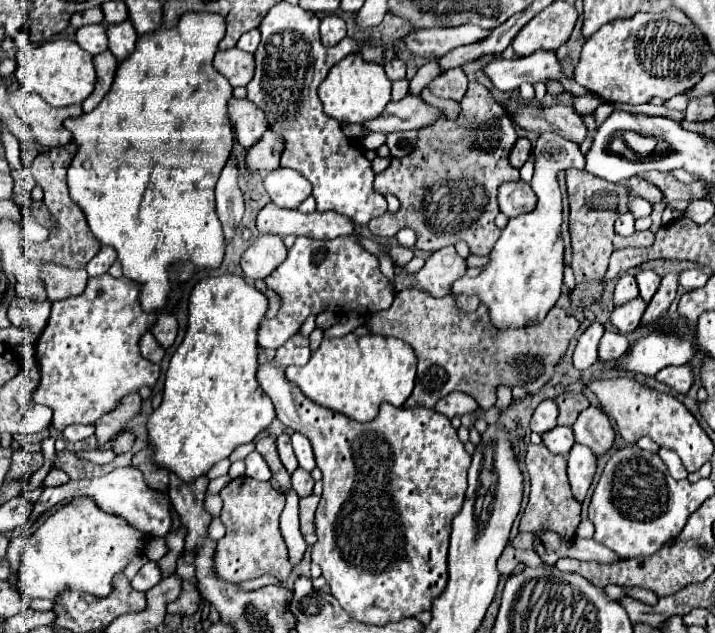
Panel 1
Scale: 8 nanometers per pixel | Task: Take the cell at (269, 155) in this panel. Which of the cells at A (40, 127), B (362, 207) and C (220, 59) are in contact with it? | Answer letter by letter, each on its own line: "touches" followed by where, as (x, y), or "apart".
A: apart
B: touches (283, 146)
C: apart

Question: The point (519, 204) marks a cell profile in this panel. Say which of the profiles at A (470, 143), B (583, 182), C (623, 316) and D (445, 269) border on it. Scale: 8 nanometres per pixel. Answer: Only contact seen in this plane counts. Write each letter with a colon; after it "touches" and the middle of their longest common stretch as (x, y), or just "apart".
A: touches (498, 189)
B: apart
C: apart
D: apart

